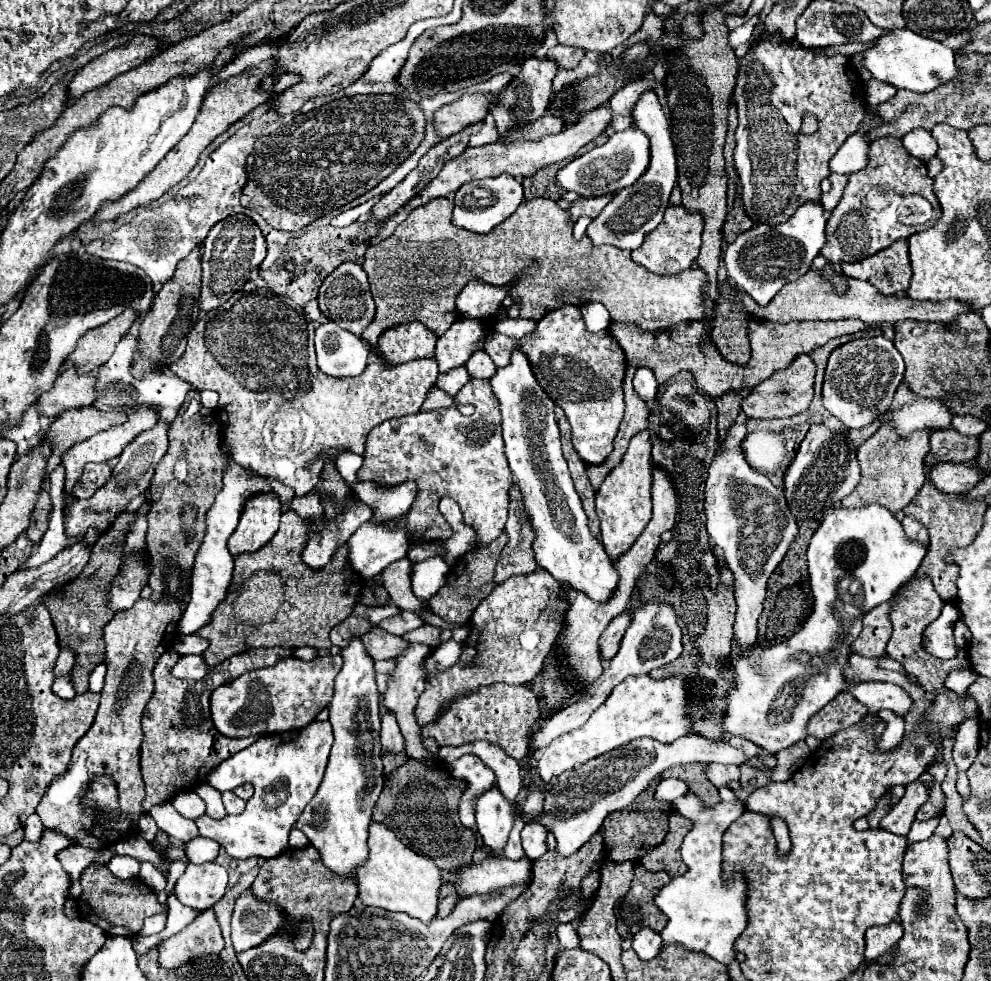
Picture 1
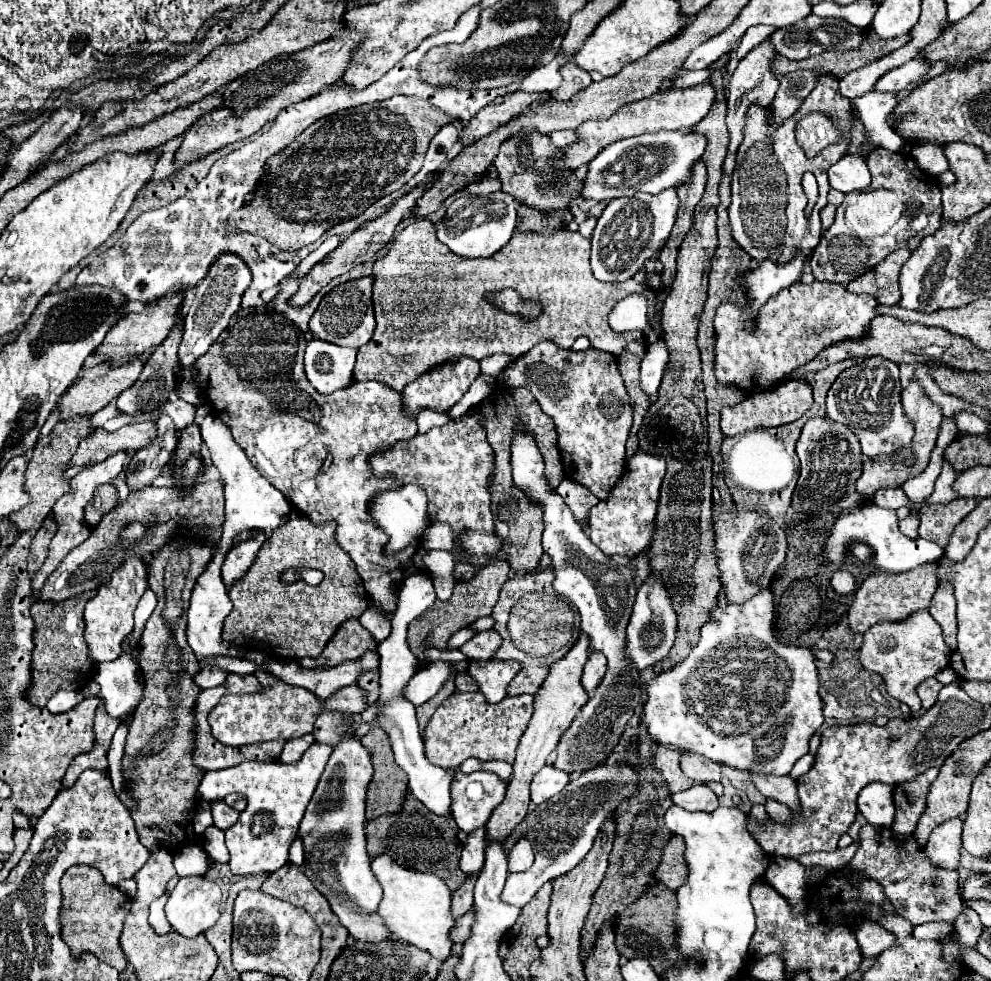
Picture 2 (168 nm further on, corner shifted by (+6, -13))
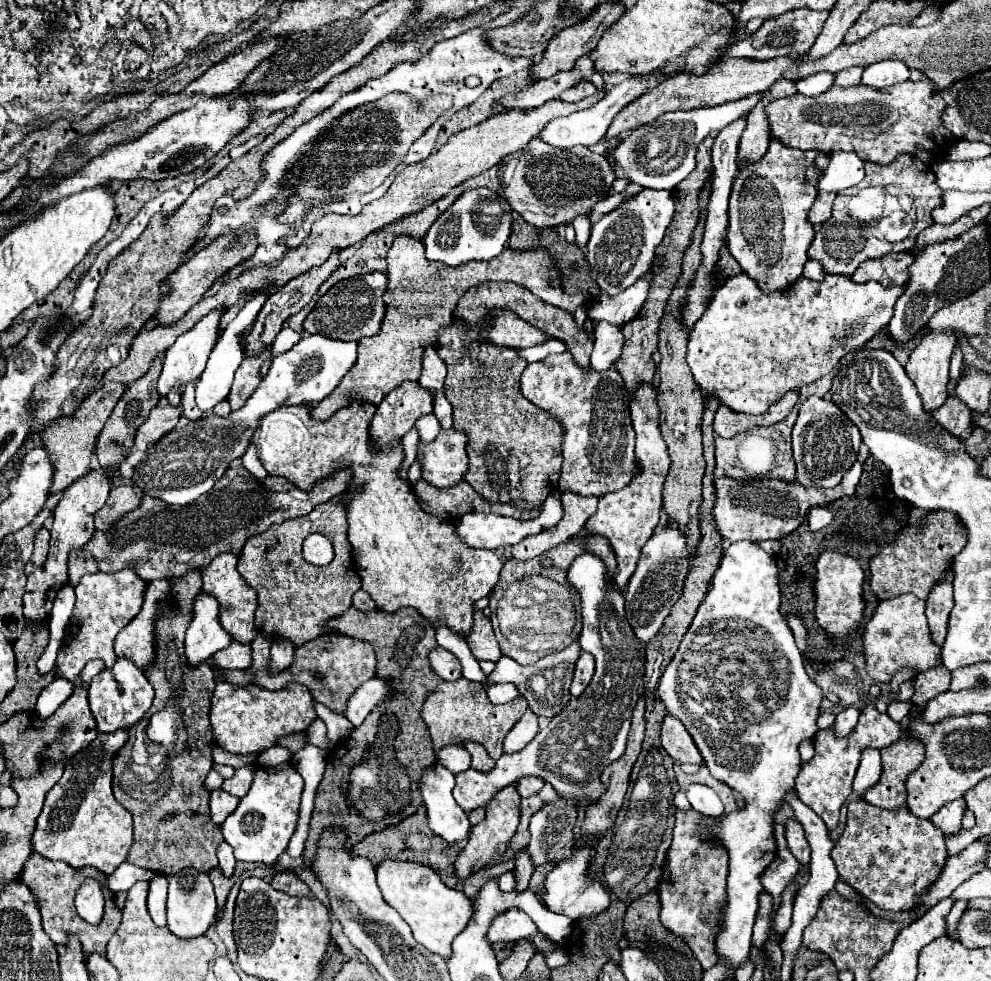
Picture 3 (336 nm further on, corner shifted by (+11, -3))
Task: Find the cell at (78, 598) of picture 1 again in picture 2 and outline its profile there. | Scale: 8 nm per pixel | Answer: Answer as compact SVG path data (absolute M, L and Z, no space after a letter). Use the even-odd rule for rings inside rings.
M96 589L86 591L78 597L70 597L62 603L32 603L32 617L36 623L34 631L34 661L32 661L32 687L30 687L30 701L38 707L44 707L46 701L66 689L66 691L82 691L86 683L92 681L94 669L98 663L90 657L90 647L84 639L84 607L94 597Z

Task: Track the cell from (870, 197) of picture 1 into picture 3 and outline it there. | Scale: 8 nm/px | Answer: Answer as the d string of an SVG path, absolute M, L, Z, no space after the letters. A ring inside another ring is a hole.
M899 155L899 157L896 157L896 159L887 166L880 166L876 163L865 163L865 171L867 171L867 177L865 177L865 181L857 187L857 189L861 189L861 191L855 191L851 196L847 196L847 191L843 191L841 196L837 195L833 203L830 220L825 221L825 223L821 225L821 229L815 233L815 239L813 239L811 247L809 247L809 257L815 259L815 261L821 261L827 273L853 275L855 269L857 269L863 261L867 261L867 259L877 259L877 257L883 257L883 255L887 255L887 253L891 253L891 251L911 251L911 249L913 249L913 243L915 243L915 239L917 239L917 235L919 235L925 227L931 227L931 223L933 223L933 219L931 219L931 209L937 207L937 205L941 205L941 193L943 193L943 191L937 187L937 181L935 181L933 171L931 171L929 167L925 167L925 169L921 167L921 169L919 169L919 167L915 165L915 157L913 157L913 155Z

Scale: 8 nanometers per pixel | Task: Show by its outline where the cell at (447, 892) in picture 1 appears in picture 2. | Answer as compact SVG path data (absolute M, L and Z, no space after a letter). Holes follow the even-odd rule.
M478 873L468 875L468 879L464 881L464 885L452 893L452 907L450 907L450 913L452 913L454 919L460 917L462 913L466 913L466 911L472 907L472 903L474 903L472 891L474 891L474 881L476 881L476 879L478 879Z

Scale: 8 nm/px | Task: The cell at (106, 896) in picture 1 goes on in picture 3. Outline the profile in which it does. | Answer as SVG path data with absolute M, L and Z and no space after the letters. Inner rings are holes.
M31 853L27 863L25 863L25 869L21 873L21 883L25 883L29 887L29 891L33 891L35 899L37 899L37 907L41 911L41 923L43 923L43 929L45 933L49 935L49 939L55 943L55 945L61 945L65 943L65 935L69 935L69 931L73 931L81 943L85 943L85 957L91 955L93 951L97 951L99 955L105 957L105 947L111 939L111 935L119 929L119 923L121 923L121 911L117 911L115 903L113 903L113 893L109 895L109 903L105 903L105 919L93 927L89 923L85 923L75 907L73 907L73 895L77 891L77 887L81 887L81 883L87 879L87 877L95 877L95 879L105 879L103 873L99 871L93 871L93 869L73 869L69 867L67 863L61 863L61 861L49 861L45 859L43 855L39 853Z

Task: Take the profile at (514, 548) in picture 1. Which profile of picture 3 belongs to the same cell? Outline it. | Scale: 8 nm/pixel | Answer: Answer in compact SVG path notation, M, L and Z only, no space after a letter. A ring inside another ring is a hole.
M493 281L467 289L453 311L453 325L439 331L435 351L447 365L445 397L453 405L453 427L469 437L465 445L469 457L465 481L489 501L511 501L525 509L533 509L539 507L549 493L553 493L553 485L557 485L565 429L549 411L539 409L521 395L517 383L527 361L519 357L519 349L497 347L479 335L481 329L489 325L491 311L495 309L509 309L547 337L563 341L573 361L583 371L589 371L593 341L575 323L571 313L541 301L527 287Z

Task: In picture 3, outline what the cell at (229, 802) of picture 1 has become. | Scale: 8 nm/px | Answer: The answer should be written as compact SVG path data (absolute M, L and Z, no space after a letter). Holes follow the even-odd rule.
M223 789L213 791L211 793L211 821L221 825L237 809L237 803L239 803L239 797L233 797L225 793Z

